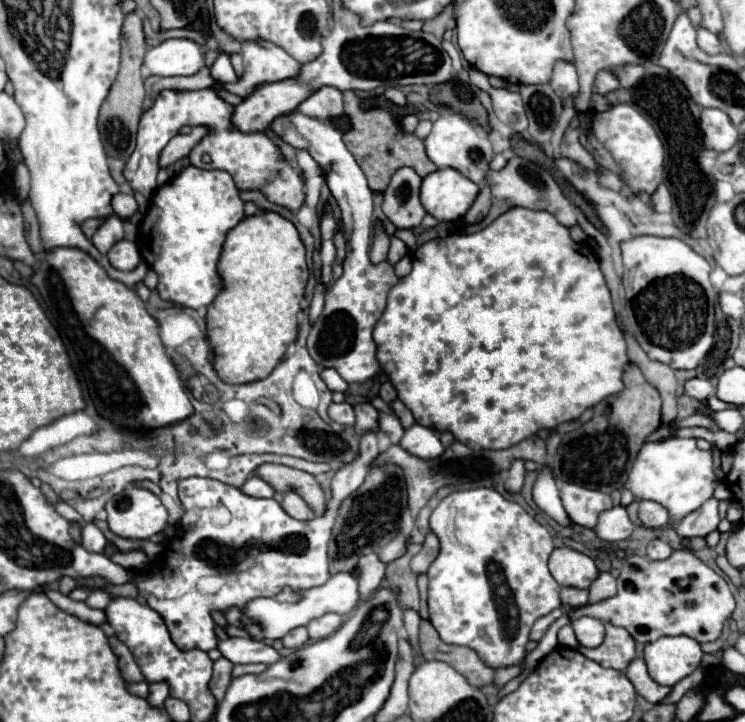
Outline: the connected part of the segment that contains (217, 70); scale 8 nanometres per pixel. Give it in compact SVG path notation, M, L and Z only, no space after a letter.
M219 54L219 58L211 66L211 72L213 72L213 78L221 80L221 82L237 82L239 80L239 76L237 76L235 68L231 66L231 60L227 58L227 54Z

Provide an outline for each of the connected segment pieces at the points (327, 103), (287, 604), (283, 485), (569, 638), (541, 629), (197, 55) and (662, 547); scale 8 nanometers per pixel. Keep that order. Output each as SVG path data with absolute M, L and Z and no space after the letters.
M321 88L305 104L299 106L299 112L311 118L331 118L343 114L343 92L337 88Z
M339 572L333 574L323 586L305 590L305 592L289 592L289 588L285 588L285 592L279 592L273 598L257 598L251 600L245 608L243 608L243 628L251 634L251 638L255 640L263 640L263 638L283 638L287 632L291 632L297 626L305 626L309 624L309 620L319 618L327 612L335 612L335 614L349 614L359 602L359 590L357 590L357 576L351 572Z
M263 464L261 468L257 468L255 474L265 476L265 480L269 480L269 484L277 492L291 492L291 490L297 492L317 516L325 514L323 488L311 474L281 464Z
M569 624L559 630L559 644L561 646L567 646L567 648L579 648L579 642L575 638L575 632L573 632L573 628Z
M557 608L557 610L553 610L553 612L549 612L549 614L541 616L541 618L533 624L533 628L531 628L531 640L539 642L539 640L541 640L541 636L545 634L545 630L551 626L551 622L553 622L555 618L559 618L561 614L563 614L563 610L561 610L561 608Z
M165 40L163 44L149 48L143 60L151 76L191 76L203 68L203 50L191 40Z
M659 538L651 540L647 546L647 558L651 558L651 560L665 560L671 556L671 552L673 552L673 548L665 540L659 540Z

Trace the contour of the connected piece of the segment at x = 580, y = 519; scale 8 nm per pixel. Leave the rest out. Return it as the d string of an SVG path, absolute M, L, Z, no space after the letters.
M565 482L561 488L563 508L569 518L585 528L593 528L597 524L597 516L609 508L613 508L611 496L599 490L589 490L573 482Z

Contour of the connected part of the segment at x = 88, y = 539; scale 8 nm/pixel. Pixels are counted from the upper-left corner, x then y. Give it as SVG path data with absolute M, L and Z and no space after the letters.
M87 524L83 528L83 548L89 552L103 552L107 546L107 540L103 536L103 532L95 526L95 524Z

